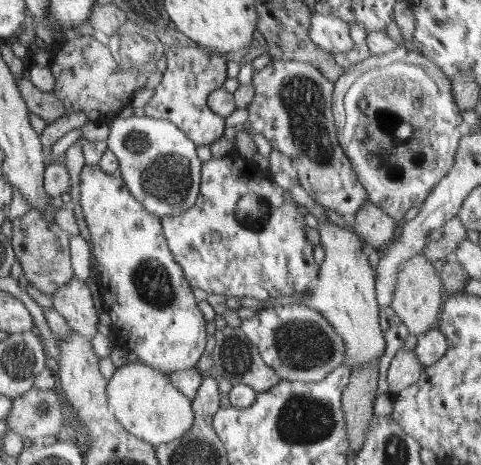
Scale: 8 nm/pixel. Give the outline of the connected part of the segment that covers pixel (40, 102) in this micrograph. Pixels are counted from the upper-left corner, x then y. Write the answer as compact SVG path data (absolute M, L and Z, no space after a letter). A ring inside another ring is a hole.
M24 74L20 75L16 80L16 84L28 110L40 115L47 124L69 114L67 107L53 92L44 92L35 87Z

